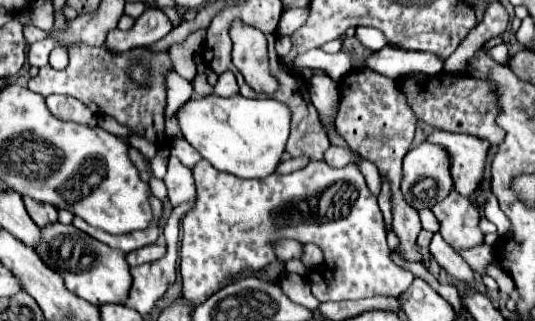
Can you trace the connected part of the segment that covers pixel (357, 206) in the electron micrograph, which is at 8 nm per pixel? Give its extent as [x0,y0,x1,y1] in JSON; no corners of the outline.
[180,159,414,305]

